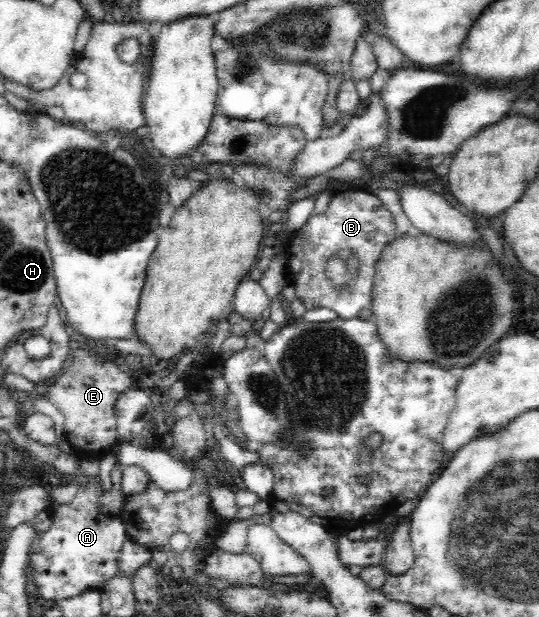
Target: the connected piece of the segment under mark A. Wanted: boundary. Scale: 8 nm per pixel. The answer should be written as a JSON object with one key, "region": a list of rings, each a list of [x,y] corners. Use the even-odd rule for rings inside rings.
{"region":[[[81,459],[81,470],[86,474],[86,485],[79,488],[77,496],[71,504],[49,506],[48,512],[51,518],[51,526],[47,531],[36,533],[28,552],[30,559],[30,574],[41,596],[45,600],[65,600],[89,591],[101,591],[102,586],[115,574],[118,569],[118,553],[122,544],[126,541],[124,521],[118,516],[109,516],[104,508],[101,508],[99,498],[103,494],[99,479],[100,459]]]}

